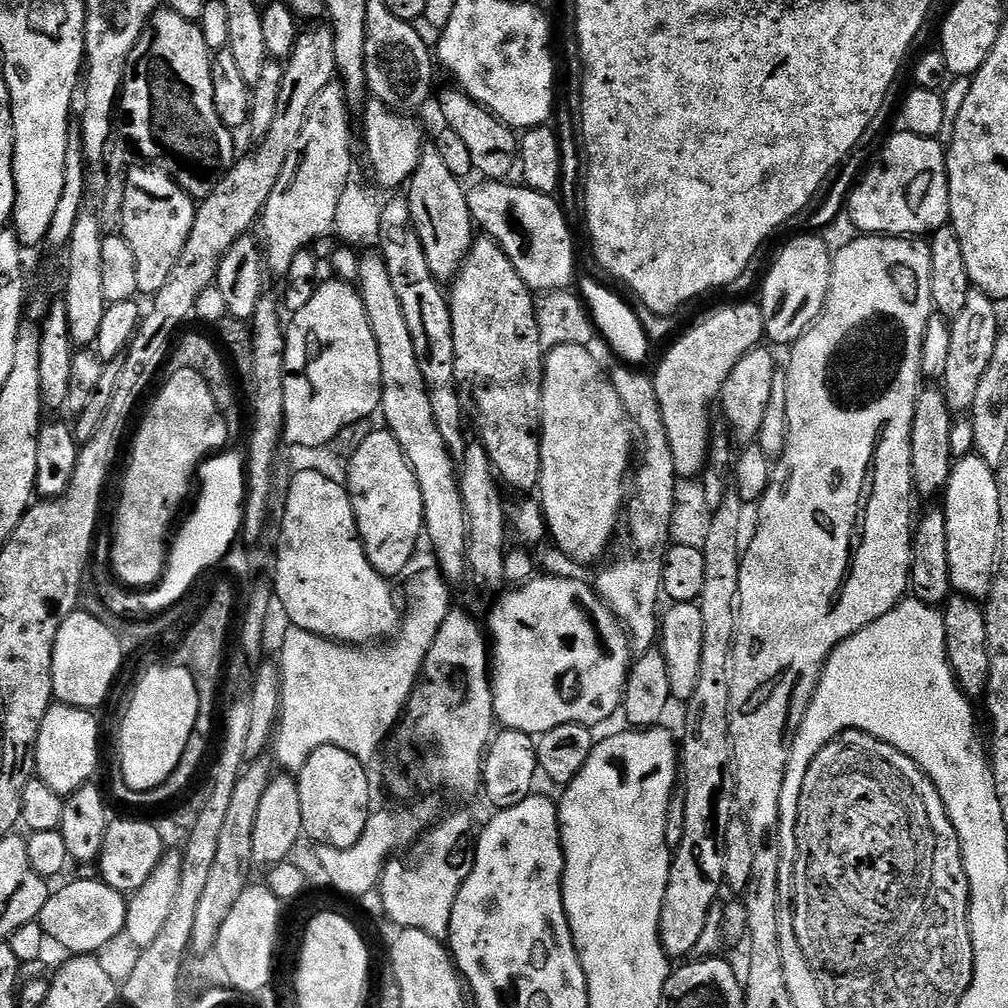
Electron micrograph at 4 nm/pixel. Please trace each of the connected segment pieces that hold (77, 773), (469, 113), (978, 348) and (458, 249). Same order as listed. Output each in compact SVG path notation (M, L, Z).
M56 702L42 718L36 739L35 775L65 798L89 783L100 764L100 724L92 716L91 711Z
M451 90L440 96L440 112L444 115L444 124L462 138L470 152L473 169L481 172L483 179L488 182L504 182L518 164L518 140L513 129L501 124L495 116L491 116L480 104L475 104L464 92Z
M976 298L964 309L963 316L951 325L950 358L946 358L946 374L942 378L942 391L948 409L953 414L967 413L978 394L979 383L992 367L992 355L996 352L996 320L992 317L993 301Z
M428 146L420 153L420 161L410 183L407 185L406 199L412 212L412 225L416 227L426 262L432 275L441 282L448 282L460 271L461 264L468 256L474 243L474 221L468 209L468 198L461 181L442 162L435 146Z

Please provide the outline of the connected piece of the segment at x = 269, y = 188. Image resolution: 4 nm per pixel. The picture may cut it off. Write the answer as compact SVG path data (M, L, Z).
M324 24L306 31L303 29L297 35L296 44L286 62L268 134L261 139L258 152L239 157L222 182L199 203L190 238L178 262L174 264L166 284L153 297L152 303L155 309L143 317L136 335L125 352L123 370L116 382L109 408L99 420L91 437L77 451L74 476L84 476L84 468L88 468L88 464L104 464L104 468L100 468L100 484L107 487L112 465L115 463L114 454L120 440L119 434L124 428L135 394L140 393L151 382L157 370L160 370L167 361L172 334L188 316L190 318L193 315L198 294L215 283L222 258L229 252L230 246L255 227L265 202L269 200L285 168L286 159L296 148L292 143L292 92L300 92L300 98L296 96L294 104L304 104L308 96L316 98L328 84L333 83L336 75L331 27Z

